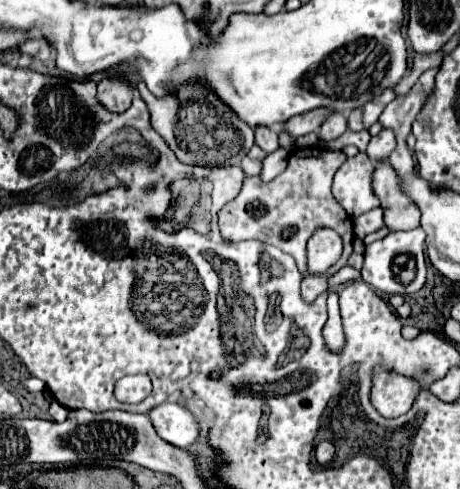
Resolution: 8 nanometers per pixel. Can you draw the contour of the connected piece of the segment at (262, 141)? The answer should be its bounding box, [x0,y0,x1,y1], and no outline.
[255,125,279,153]

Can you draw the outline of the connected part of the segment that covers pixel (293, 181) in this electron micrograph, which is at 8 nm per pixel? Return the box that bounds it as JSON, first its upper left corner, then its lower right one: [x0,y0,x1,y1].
[219,147,353,301]

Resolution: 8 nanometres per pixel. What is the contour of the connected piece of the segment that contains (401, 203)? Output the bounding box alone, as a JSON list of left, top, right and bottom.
[373,161,419,231]

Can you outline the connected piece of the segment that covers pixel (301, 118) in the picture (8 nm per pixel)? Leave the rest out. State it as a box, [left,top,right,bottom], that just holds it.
[283,109,327,137]

